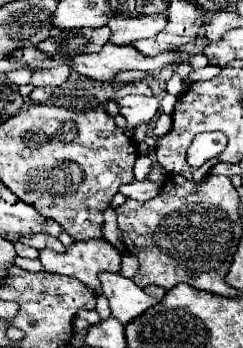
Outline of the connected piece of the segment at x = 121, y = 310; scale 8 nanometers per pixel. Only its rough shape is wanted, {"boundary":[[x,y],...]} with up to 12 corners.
{"boundary":[[121,273],[99,275],[123,325],[157,303]]}

